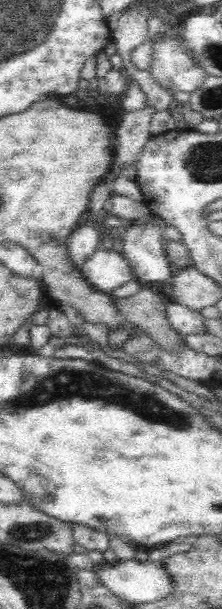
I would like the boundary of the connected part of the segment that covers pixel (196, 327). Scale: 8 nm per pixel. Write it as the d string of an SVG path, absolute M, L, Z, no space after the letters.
M168 301L166 315L170 327L178 332L182 338L186 336L206 336L206 318L200 311L194 311L175 302Z

